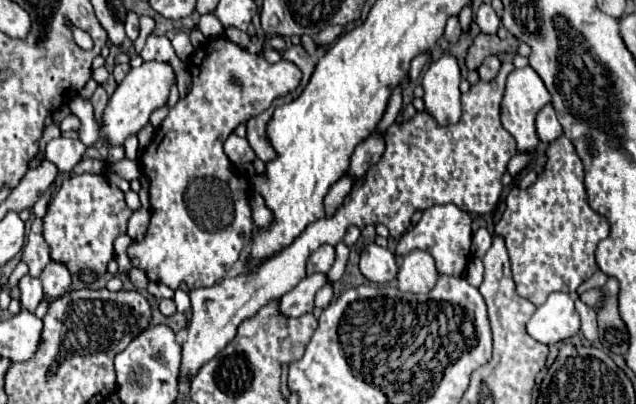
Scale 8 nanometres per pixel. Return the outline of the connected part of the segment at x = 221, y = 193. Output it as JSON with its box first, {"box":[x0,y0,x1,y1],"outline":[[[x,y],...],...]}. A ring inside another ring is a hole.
{"box":[127,36,301,290],"outline":[[[225,36],[207,40],[191,58],[189,72],[193,78],[191,92],[181,98],[155,130],[151,144],[141,154],[141,170],[149,178],[149,202],[151,222],[141,242],[133,242],[127,250],[131,264],[141,268],[151,282],[161,282],[171,290],[177,290],[181,282],[189,288],[213,286],[221,282],[227,270],[235,264],[241,250],[253,236],[253,218],[249,206],[251,184],[239,172],[233,170],[231,160],[223,150],[223,142],[229,134],[249,118],[265,112],[275,98],[287,96],[301,82],[301,70],[287,60],[269,64],[261,54],[251,54]],[[231,78],[241,80],[241,88],[231,84]]]}

